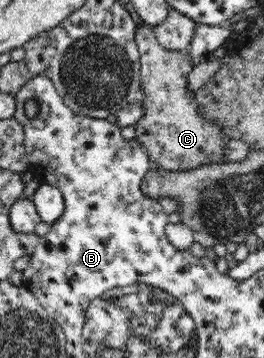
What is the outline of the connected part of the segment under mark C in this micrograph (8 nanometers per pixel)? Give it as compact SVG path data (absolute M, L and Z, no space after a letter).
M144 21L135 26L135 43L141 57L141 79L146 93L142 100L144 116L134 124L135 139L148 149L151 170L185 171L201 164L222 163L226 135L217 124L200 118L193 94L189 95L184 89L192 69L188 51L165 50L157 41L154 28Z

